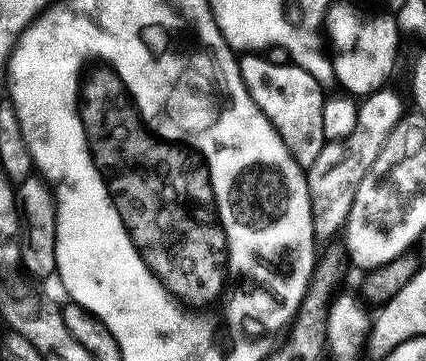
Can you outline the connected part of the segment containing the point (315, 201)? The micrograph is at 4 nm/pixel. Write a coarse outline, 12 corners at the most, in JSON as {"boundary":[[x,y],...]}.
{"boundary":[[391,88],[366,95],[349,137],[306,169],[320,239],[347,222],[357,187],[405,113]]}

